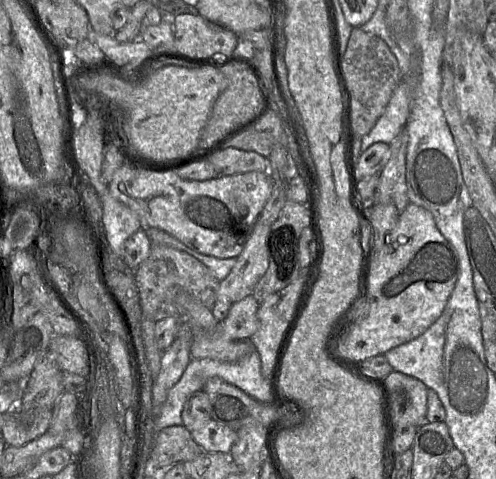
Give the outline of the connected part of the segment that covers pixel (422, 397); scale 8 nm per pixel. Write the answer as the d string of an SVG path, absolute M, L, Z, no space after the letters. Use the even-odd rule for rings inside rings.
M392 371L384 380L387 389L392 414L392 426L395 432L396 425L421 426L426 421L427 413L427 386L417 378Z

